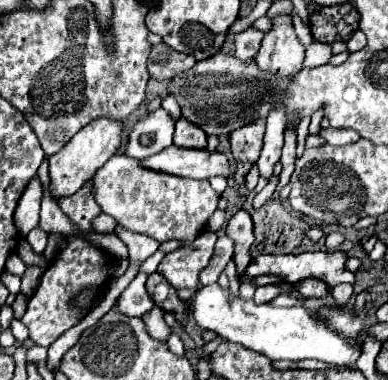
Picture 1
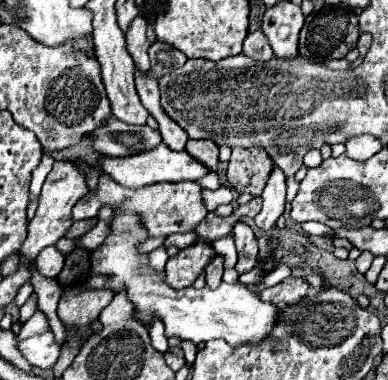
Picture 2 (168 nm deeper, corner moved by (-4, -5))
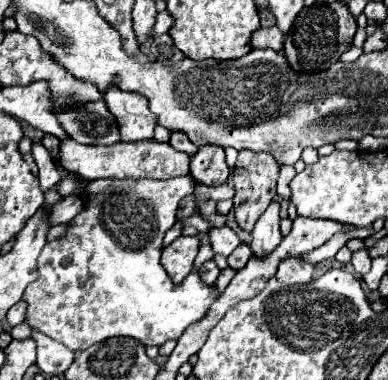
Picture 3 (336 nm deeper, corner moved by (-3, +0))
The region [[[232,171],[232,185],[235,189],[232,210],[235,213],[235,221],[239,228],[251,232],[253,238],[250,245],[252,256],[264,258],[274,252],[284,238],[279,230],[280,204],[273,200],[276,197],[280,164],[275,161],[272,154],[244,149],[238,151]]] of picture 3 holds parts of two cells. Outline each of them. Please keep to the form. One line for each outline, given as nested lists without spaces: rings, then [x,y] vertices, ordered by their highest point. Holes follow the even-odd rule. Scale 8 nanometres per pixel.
[[[251,150],[238,151],[234,169],[232,169],[232,185],[235,189],[233,197],[233,212],[239,228],[252,232],[259,217],[272,204],[276,197],[276,184],[280,175],[280,164],[275,161],[272,154],[255,152]]]
[[[272,201],[272,204],[259,217],[255,227],[253,227],[251,236],[252,242],[250,249],[252,256],[264,258],[270,255],[279,246],[280,241],[284,236],[279,230],[280,222],[280,204],[277,201]]]

